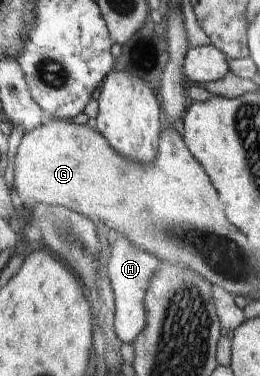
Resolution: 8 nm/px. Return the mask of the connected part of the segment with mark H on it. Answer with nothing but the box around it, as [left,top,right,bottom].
[107,235,160,343]

